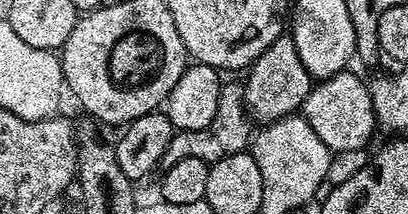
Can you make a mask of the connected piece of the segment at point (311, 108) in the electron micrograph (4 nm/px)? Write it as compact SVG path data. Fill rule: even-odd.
M346 69L314 82L309 88L303 116L308 125L315 129L315 134L323 144L333 152L361 151L369 143L373 131L378 130L377 114L373 111L373 98L369 92L369 84L363 78L352 75Z

